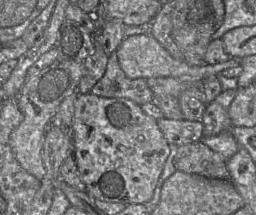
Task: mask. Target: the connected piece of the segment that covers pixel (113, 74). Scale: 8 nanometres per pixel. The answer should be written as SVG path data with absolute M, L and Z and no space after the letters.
M116 51L109 56L104 76L90 93L105 98L126 98L140 106L152 102L152 92L146 79L127 77L119 65Z

